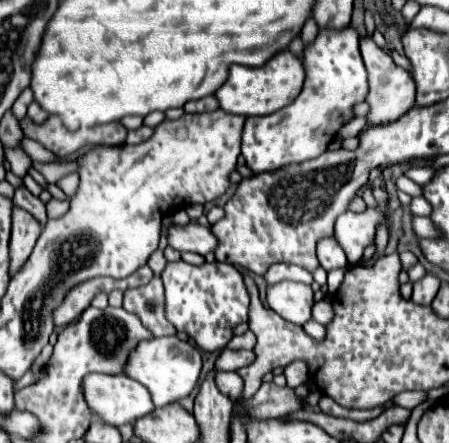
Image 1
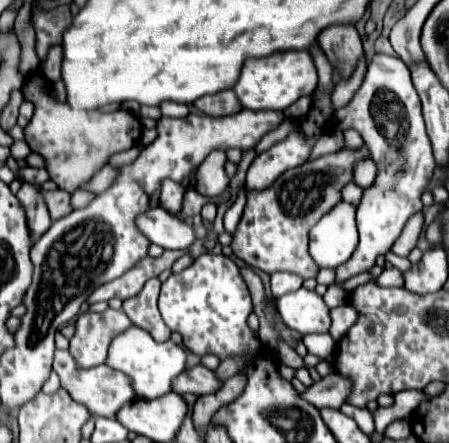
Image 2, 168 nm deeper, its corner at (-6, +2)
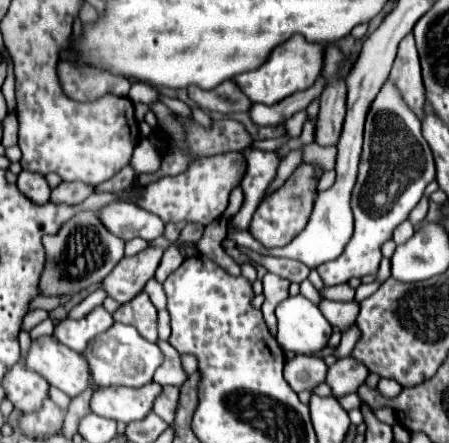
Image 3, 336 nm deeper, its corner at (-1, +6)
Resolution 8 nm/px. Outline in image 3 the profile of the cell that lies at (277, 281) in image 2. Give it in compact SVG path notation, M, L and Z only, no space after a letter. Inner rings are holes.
M267 272L263 276L263 294L265 294L265 302L263 302L263 318L269 326L269 332L275 336L277 332L277 318L275 318L275 306L285 300L285 296L289 296L289 280L281 278L277 274Z

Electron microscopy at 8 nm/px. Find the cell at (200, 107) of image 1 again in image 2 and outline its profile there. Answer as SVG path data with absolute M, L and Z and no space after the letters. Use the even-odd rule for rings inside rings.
M224 90L224 92L212 94L212 96L202 96L194 102L194 106L214 118L232 116L242 110L242 104L236 100L236 94L232 90Z

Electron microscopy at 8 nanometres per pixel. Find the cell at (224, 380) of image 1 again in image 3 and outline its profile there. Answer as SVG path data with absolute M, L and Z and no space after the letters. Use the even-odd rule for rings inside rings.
M159 340L157 344L165 352L165 362L161 364L161 368L157 368L153 380L157 380L157 384L161 384L161 386L177 386L177 388L181 388L187 382L187 372L185 372L183 364L181 364L179 352L169 342Z

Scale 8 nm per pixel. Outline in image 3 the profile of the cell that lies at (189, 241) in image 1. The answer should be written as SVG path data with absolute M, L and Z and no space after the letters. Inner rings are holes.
M113 202L109 206L103 206L99 212L101 220L105 220L105 226L123 240L143 238L151 242L165 232L165 224L159 220L159 216L131 202Z

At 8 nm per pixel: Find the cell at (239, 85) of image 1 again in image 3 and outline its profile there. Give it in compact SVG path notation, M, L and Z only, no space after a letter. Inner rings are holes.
M295 34L287 42L273 48L273 52L269 54L269 58L263 66L243 72L243 74L235 76L233 80L251 102L261 102L261 104L271 106L295 92L301 92L301 90L313 86L321 74L321 68L323 68L323 44L307 42L303 36Z

